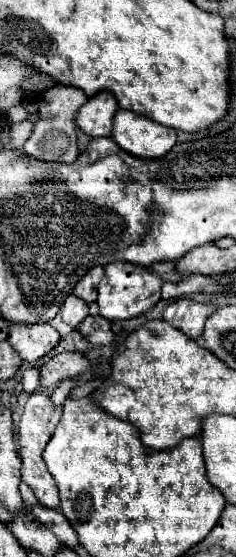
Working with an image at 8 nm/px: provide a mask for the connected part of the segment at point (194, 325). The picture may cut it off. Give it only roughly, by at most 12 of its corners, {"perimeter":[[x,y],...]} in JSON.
{"perimeter":[[178,298],[162,318],[192,340],[216,306]]}

